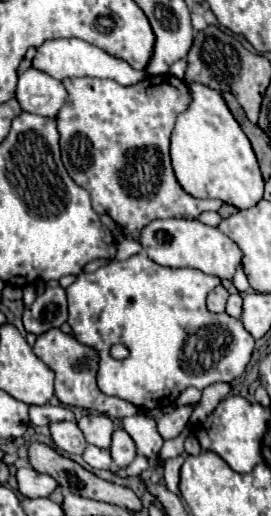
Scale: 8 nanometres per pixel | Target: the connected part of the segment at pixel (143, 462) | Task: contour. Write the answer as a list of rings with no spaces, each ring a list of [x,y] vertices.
[[[138,454],[130,466],[126,466],[126,468],[116,468],[116,470],[110,468],[110,472],[116,474],[116,476],[120,476],[120,478],[126,478],[126,476],[138,476],[142,470],[148,470],[148,468],[150,468],[148,458],[144,458],[144,456]]]

